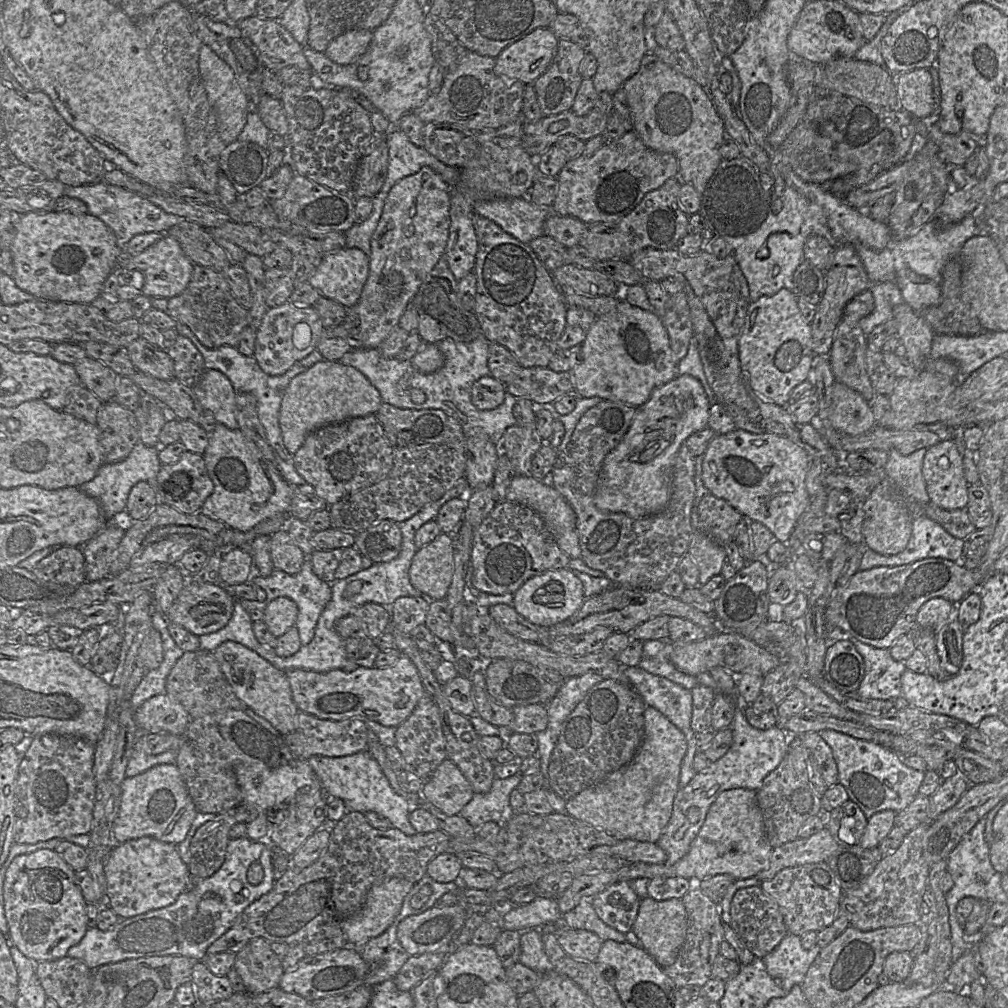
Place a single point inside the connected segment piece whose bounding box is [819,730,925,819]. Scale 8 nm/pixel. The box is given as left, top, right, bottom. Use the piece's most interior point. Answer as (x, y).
(876, 779)

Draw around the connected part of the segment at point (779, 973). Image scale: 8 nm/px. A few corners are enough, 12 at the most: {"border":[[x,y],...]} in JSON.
{"border":[[787,934],[762,960],[789,992],[803,984],[821,949]]}

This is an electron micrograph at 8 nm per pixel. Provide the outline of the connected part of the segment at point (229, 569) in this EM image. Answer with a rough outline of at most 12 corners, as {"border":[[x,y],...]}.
{"border":[[248,548],[221,554],[219,577],[228,585],[251,580]]}

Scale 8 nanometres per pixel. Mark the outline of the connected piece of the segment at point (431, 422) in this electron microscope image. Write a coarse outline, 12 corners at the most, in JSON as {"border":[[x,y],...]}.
{"border":[[383,402],[393,448],[380,482],[328,508],[355,534],[405,521],[465,477],[462,426]]}

